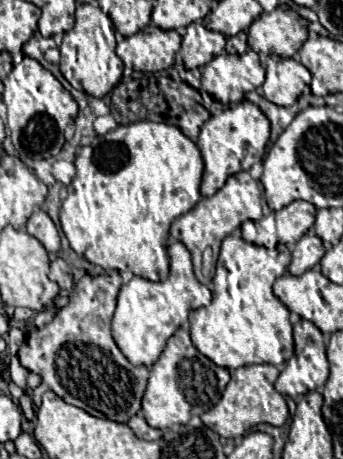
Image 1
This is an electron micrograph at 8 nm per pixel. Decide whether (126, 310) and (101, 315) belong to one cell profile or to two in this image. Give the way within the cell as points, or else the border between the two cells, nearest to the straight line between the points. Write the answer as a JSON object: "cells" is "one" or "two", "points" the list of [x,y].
{"cells":"two","points":[[120,285],[117,306],[111,323],[114,342],[116,342],[122,354],[134,366],[147,366],[147,369],[150,370]]}

